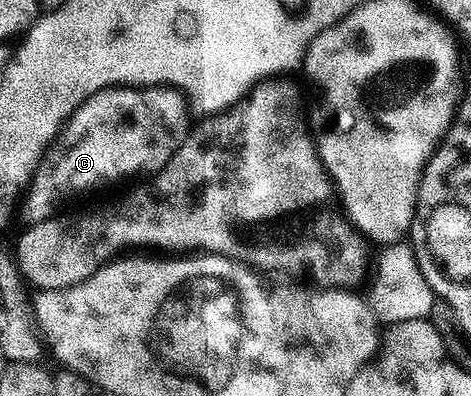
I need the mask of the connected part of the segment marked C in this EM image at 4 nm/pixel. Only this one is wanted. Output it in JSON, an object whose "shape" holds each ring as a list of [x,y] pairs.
{"shape":[[[110,88],[90,96],[68,118],[61,133],[57,135],[56,142],[49,147],[42,159],[29,188],[24,221],[32,224],[54,217],[60,211],[57,209],[64,202],[71,201],[76,194],[109,186],[120,178],[133,178],[136,174],[158,174],[167,164],[167,160],[171,160],[186,133],[185,110],[187,111],[186,101],[173,88]]]}

